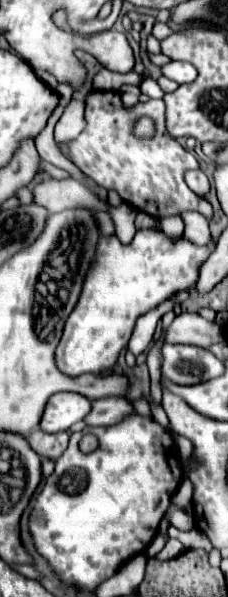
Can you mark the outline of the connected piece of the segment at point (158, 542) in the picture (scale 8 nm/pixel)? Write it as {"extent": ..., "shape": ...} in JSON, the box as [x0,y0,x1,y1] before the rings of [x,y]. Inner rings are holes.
{"extent":[146,533,167,557],"shape":[[[157,533],[157,536],[152,540],[151,544],[146,549],[146,555],[148,557],[155,557],[165,546],[167,542],[167,535]]]}

